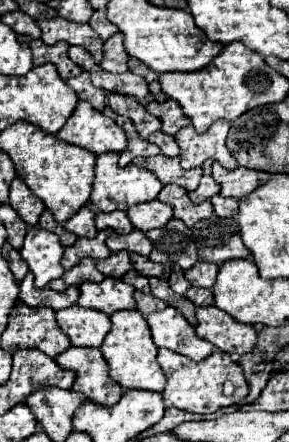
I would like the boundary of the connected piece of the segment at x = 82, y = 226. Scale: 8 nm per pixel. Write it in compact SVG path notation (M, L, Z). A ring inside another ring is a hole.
M84 206L78 214L74 214L68 222L64 222L62 224L68 232L72 232L72 234L76 234L78 238L82 236L82 238L96 238L96 234L98 234L98 230L96 230L96 226L94 226L94 212L88 208L88 206Z

